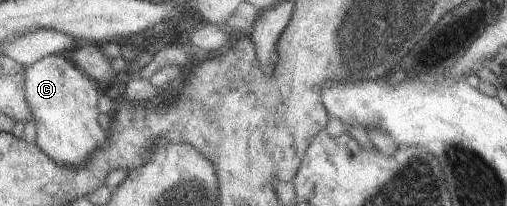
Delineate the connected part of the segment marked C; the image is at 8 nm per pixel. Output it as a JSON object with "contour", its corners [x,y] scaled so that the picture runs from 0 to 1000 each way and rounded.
{"contour":[[[103,262],[47,320],[47,490],[63,549],[69,617],[67,704],[122,811],[164,806],[174,752],[197,714],[211,641],[197,617],[189,519],[187,398],[168,369],[130,272]]]}

